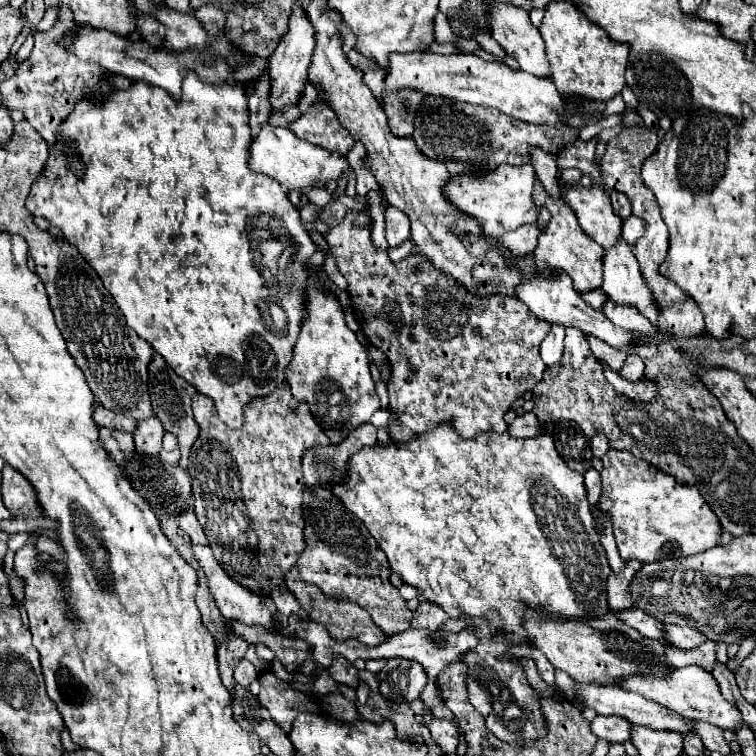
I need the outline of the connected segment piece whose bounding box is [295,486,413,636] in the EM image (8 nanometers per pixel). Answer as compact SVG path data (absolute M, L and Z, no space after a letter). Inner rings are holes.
M305 488L305 494L309 496L303 506L305 550L295 566L299 576L305 582L319 586L325 594L335 594L335 598L349 598L351 592L359 592L357 588L361 588L361 606L387 636L411 628L413 612L401 598L399 588L391 584L387 556L371 538L363 522L359 522L329 488Z

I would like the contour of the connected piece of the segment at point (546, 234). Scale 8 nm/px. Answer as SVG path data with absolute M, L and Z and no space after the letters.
M535 180L533 202L535 202L535 206L539 210L547 208L551 212L551 220L549 220L549 224L545 228L541 228L539 244L537 244L535 252L533 252L535 264L543 270L543 274L553 274L555 270L563 270L565 274L571 276L573 286L579 292L601 288L601 282L603 282L603 268L601 268L603 248L591 236L587 236L583 232L583 228L579 226L573 210L561 198L551 198L551 194L547 194L539 186L539 180Z

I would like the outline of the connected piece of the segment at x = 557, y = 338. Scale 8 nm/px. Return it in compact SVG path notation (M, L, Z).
M551 324L549 336L541 342L541 358L543 358L543 362L547 366L555 364L561 358L561 354L563 354L563 338L565 338L565 328Z

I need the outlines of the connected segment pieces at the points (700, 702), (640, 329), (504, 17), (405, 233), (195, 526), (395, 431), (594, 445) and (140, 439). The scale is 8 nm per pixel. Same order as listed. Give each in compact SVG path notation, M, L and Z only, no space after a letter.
M701 666L673 668L663 678L651 678L651 676L633 674L631 678L621 678L619 686L629 690L629 692L641 694L647 700L659 702L661 706L667 706L669 710L679 710L679 714L687 714L687 718L691 718L691 720L703 720L703 722L715 724L715 726L719 726L723 730L743 724L741 712L721 696L717 680L707 670L703 670Z
M607 298L603 314L607 314L607 318L611 318L611 322L615 322L615 326L623 330L635 330L635 334L643 334L643 338L647 340L663 339L663 336L651 326L651 322L647 322L647 318L643 318L639 310L635 310L635 306L619 306Z
M495 2L491 6L489 22L491 22L491 36L501 44L501 48L507 52L507 56L511 56L519 62L521 70L531 72L535 76L551 78L551 68L547 62L547 54L545 54L545 42L543 42L539 30L531 24L529 14L523 8L517 8L507 2Z
M393 206L385 210L385 234L389 246L401 246L409 238L409 218Z
M189 506L187 510L181 510L181 516L177 520L179 520L179 526L185 532L189 532L193 544L207 544L207 538L205 538L203 530L201 530L201 524L197 520L197 514L195 514L195 508L193 506Z
M401 422L389 424L389 430L391 430L391 440L393 442L409 442L409 440L415 438L415 432L407 430L407 426L403 426Z
M595 434L591 438L591 452L593 452L593 456L601 458L607 452L607 448L609 448L609 444L607 444L607 436L605 434Z
M147 418L147 420L141 420L137 424L137 430L135 430L135 446L137 446L137 452L141 454L147 454L147 456L159 456L161 452L161 444L163 444L163 426L159 422L159 418Z

